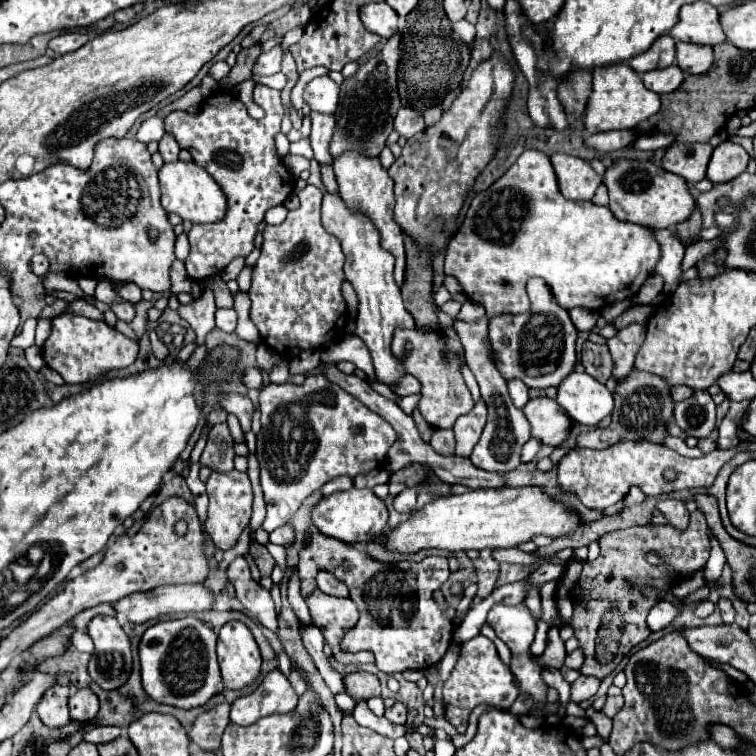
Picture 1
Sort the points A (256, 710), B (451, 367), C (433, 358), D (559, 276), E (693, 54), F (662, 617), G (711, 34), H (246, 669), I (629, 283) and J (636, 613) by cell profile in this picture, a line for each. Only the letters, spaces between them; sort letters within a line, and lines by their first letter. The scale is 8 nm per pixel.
A
B C
D I
E
F
G
H
J

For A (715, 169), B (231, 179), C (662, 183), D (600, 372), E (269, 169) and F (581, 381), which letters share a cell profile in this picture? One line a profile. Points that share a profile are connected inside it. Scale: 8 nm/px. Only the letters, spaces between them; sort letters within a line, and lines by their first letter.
A
B E
C
D
F

